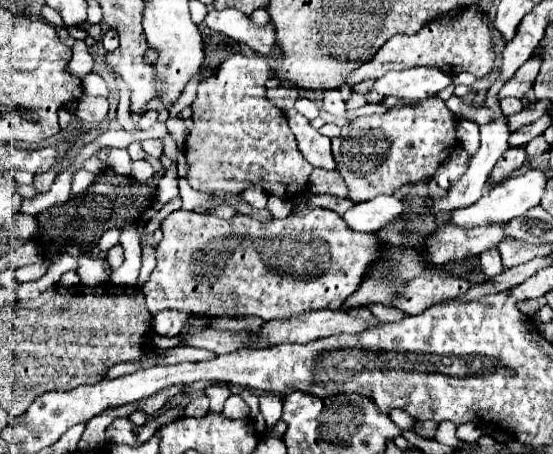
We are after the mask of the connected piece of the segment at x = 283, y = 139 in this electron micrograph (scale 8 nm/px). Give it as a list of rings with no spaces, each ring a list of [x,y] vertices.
[[[234,53],[198,85],[198,97],[192,103],[194,129],[186,139],[186,159],[190,167],[186,179],[194,189],[206,193],[242,193],[250,185],[258,185],[270,195],[294,197],[296,191],[308,185],[314,167],[300,155],[286,113],[266,97],[266,81],[270,75],[272,67],[264,55]]]

